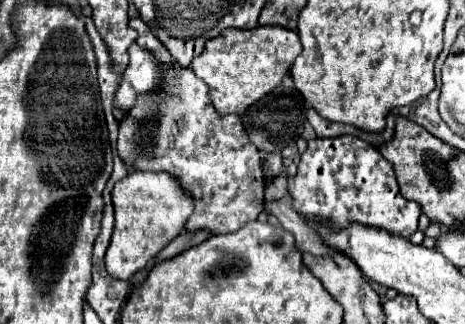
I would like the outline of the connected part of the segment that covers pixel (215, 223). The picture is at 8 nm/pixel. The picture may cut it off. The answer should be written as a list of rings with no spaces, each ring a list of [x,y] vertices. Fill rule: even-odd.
[[[140,17],[130,19],[130,25],[138,31],[136,43],[154,51],[160,63],[172,63],[180,77],[166,79],[162,89],[148,97],[138,97],[136,107],[120,123],[120,157],[128,167],[140,171],[166,171],[180,179],[196,205],[186,223],[186,231],[208,229],[212,235],[218,235],[238,231],[242,225],[256,221],[258,213],[264,209],[266,183],[260,151],[254,149],[246,137],[240,117],[218,115],[204,81],[200,81],[192,71],[180,69]]]

